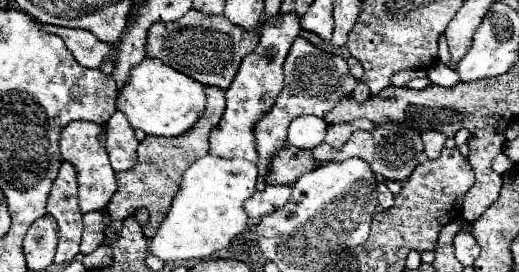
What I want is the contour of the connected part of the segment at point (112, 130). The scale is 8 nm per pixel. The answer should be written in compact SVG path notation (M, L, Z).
M116 111L106 123L106 151L110 155L114 171L124 171L134 167L136 147L138 139L135 137L134 129L130 127L126 115Z

